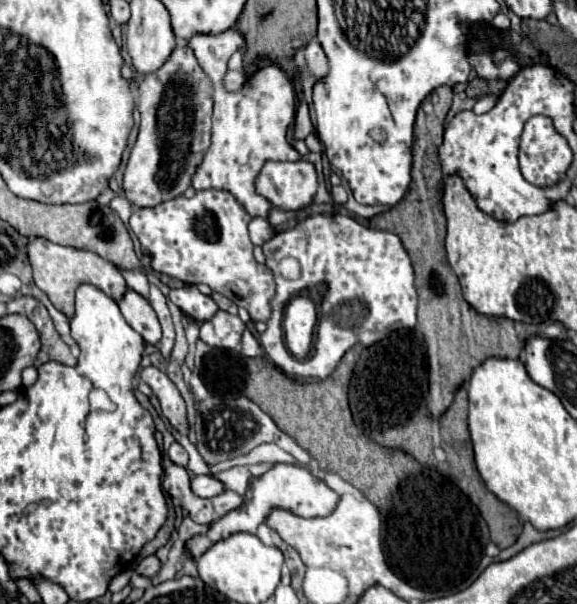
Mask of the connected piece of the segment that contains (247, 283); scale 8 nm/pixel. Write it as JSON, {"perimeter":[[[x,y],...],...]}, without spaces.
{"perimeter":[[[201,190],[193,198],[177,196],[155,208],[133,208],[129,226],[141,242],[141,252],[151,258],[151,270],[177,278],[185,284],[207,284],[213,292],[219,294],[229,296],[231,290],[239,300],[237,304],[245,306],[245,310],[249,312],[251,322],[266,322],[271,316],[270,300],[275,294],[274,277],[267,266],[255,262],[253,258],[253,244],[247,232],[249,222],[251,216],[247,216],[247,212],[239,208],[239,202],[229,192]]]}

